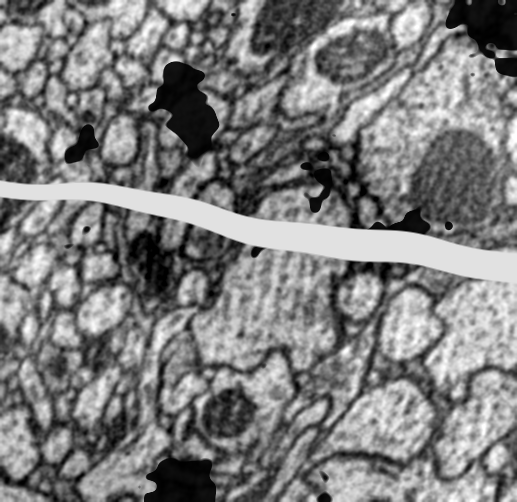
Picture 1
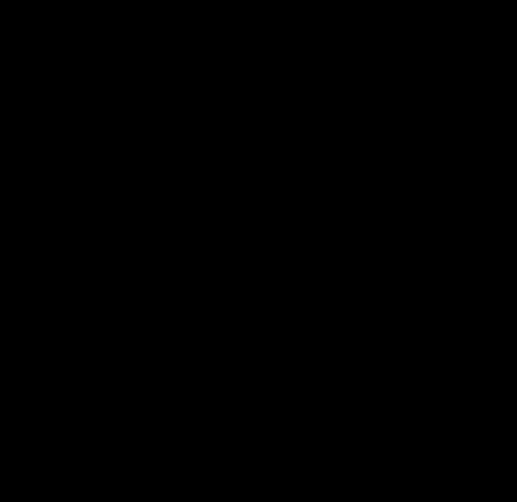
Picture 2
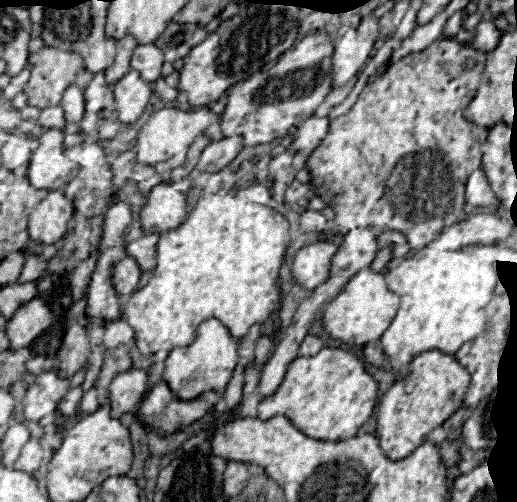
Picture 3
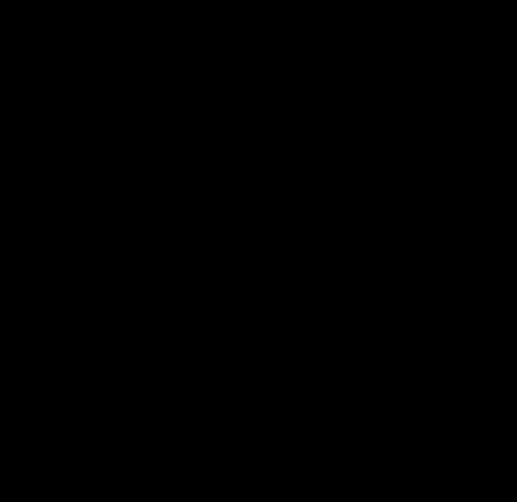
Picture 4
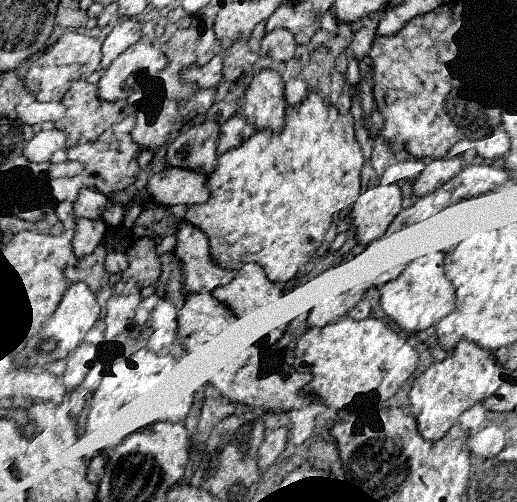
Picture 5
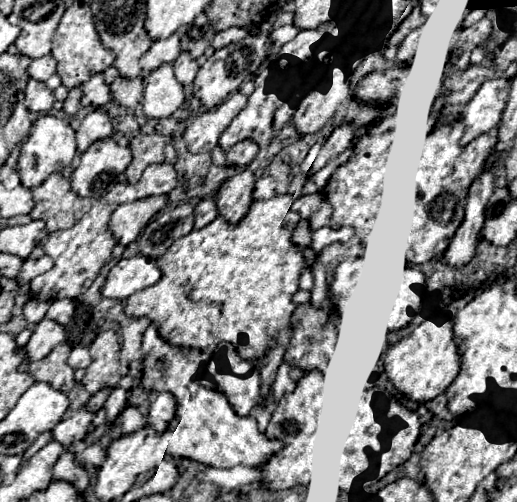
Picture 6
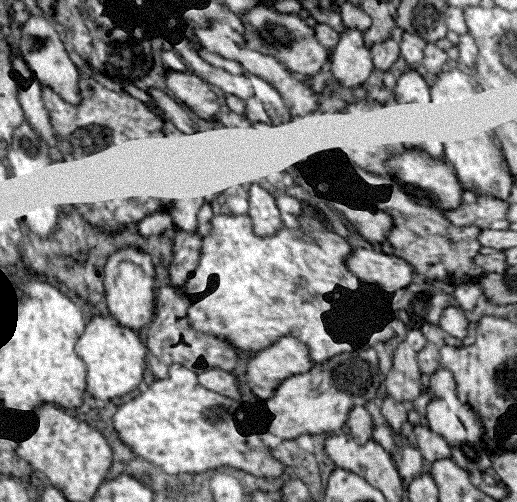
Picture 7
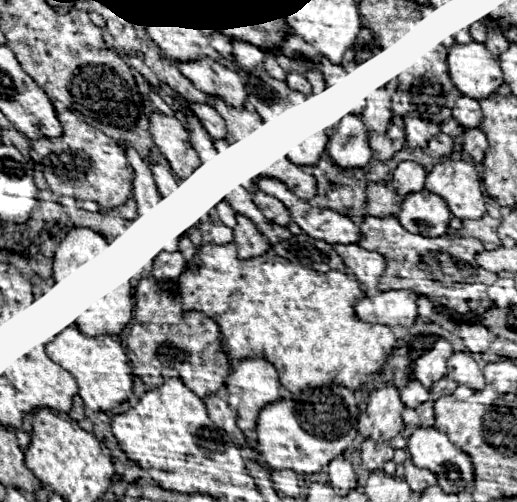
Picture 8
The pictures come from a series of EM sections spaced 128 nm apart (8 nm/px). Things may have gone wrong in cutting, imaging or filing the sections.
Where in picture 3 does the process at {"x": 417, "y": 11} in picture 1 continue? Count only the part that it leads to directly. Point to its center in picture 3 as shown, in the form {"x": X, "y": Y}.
{"x": 349, "y": 53}

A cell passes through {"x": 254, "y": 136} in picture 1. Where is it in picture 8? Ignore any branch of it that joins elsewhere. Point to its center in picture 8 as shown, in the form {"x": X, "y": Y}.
{"x": 274, "y": 211}

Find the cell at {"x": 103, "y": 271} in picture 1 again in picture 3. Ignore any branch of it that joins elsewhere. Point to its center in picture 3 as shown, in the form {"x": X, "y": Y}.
{"x": 10, "y": 267}

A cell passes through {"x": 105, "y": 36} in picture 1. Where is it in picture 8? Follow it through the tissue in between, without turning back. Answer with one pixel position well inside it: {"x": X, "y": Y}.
{"x": 425, "y": 87}

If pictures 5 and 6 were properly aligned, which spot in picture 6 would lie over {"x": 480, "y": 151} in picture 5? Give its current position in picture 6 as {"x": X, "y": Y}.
{"x": 495, "y": 235}

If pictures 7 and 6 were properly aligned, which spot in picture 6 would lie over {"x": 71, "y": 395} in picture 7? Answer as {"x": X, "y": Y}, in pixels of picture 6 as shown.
{"x": 461, "y": 398}

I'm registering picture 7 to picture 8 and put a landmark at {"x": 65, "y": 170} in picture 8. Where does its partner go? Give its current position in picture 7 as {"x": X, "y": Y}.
{"x": 94, "y": 144}

